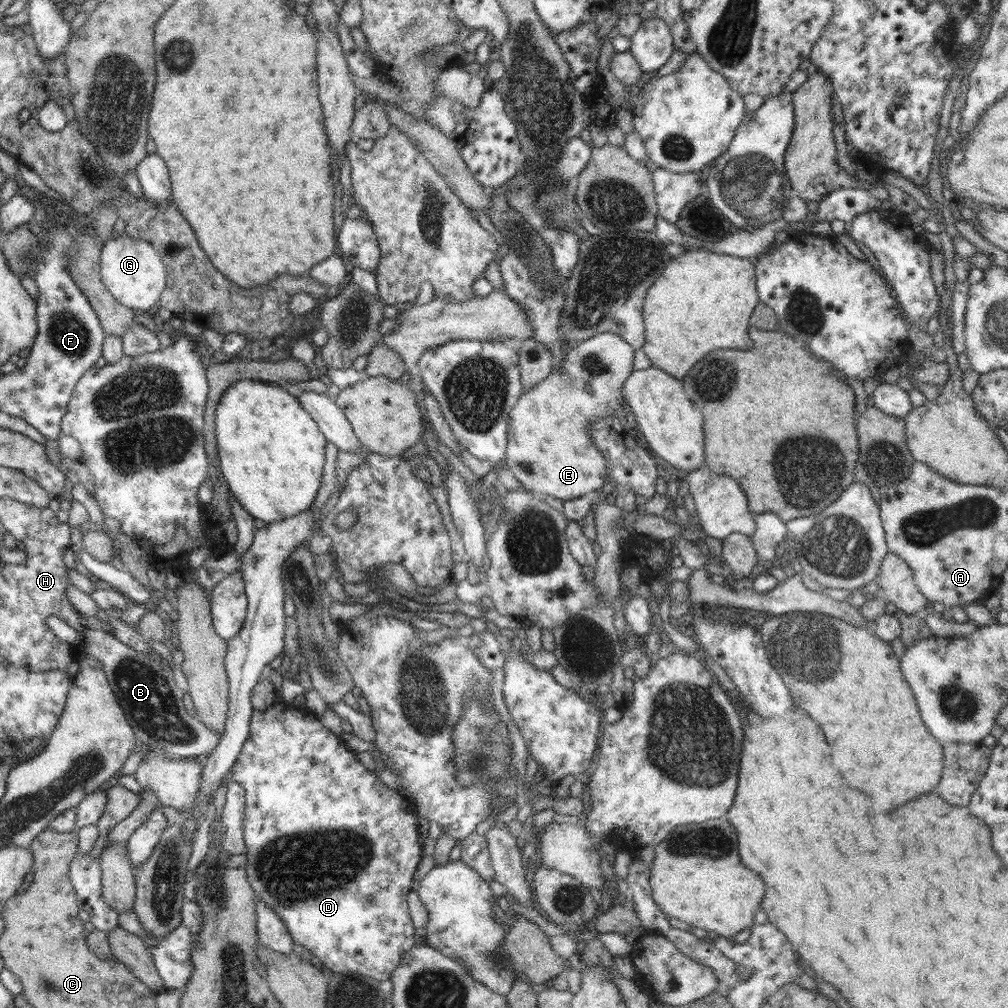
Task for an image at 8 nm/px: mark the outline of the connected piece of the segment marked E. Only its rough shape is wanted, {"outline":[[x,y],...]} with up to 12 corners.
{"outline":[[601,332],[523,391],[504,460],[563,501],[607,488],[591,426],[621,414],[631,344]]}

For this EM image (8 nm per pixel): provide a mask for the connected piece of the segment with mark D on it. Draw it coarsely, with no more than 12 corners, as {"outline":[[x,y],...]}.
{"outline":[[282,700],[232,765],[246,876],[379,981],[416,943],[417,806]]}

